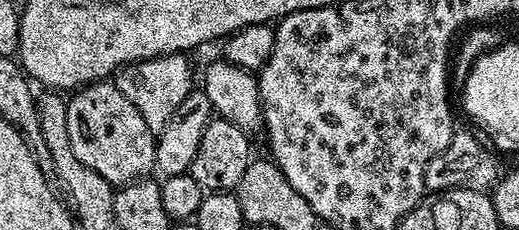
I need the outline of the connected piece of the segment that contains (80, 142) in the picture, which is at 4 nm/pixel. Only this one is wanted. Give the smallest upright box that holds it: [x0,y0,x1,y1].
[66,82,157,185]

